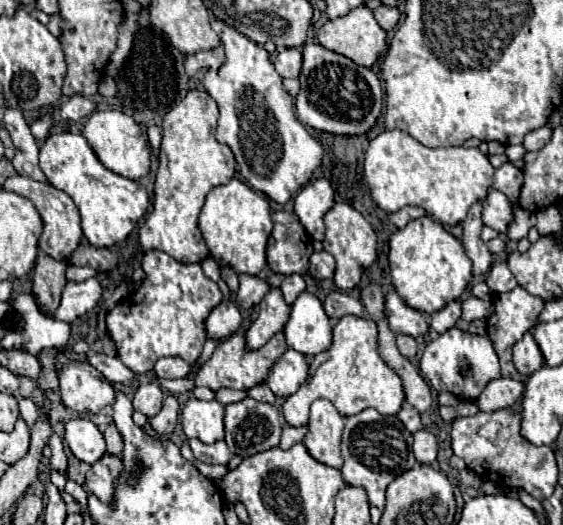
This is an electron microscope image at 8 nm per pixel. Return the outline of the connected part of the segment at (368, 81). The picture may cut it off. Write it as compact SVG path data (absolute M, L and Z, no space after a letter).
M314 43L304 45L302 55L304 65L300 73L300 93L296 95L298 119L304 125L332 135L354 137L368 133L382 115L382 87L376 73Z

